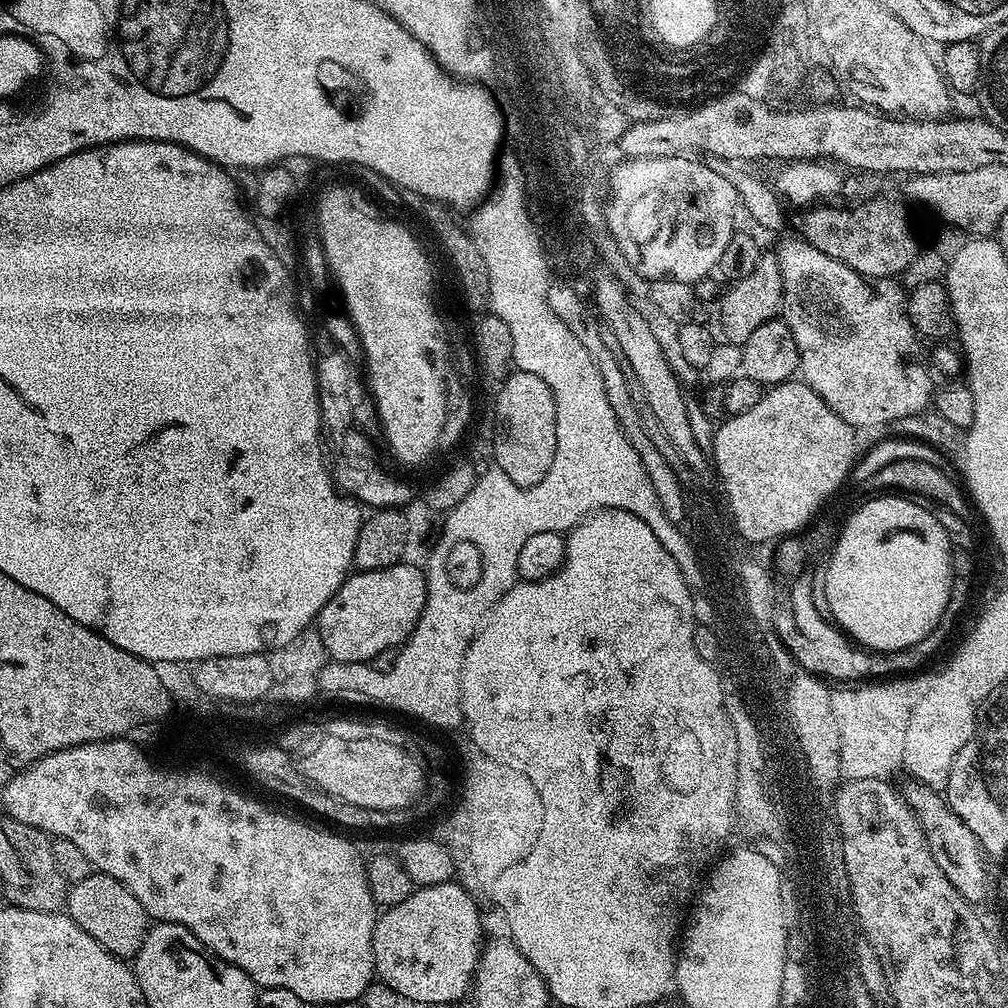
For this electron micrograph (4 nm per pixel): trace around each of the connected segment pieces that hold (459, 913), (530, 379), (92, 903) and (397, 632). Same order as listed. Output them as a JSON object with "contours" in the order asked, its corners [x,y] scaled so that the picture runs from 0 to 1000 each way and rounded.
{"contours":[[[[445,875],[443,877],[436,877],[435,879],[423,879],[422,881],[414,880],[403,891],[403,895],[395,895],[395,899],[390,901],[382,901],[374,908],[373,918],[371,919],[371,931],[369,938],[371,938],[371,958],[373,959],[373,968],[376,975],[387,978],[387,982],[391,982],[398,993],[405,994],[410,992],[413,996],[448,996],[451,992],[456,992],[460,987],[465,987],[466,981],[469,979],[469,968],[472,960],[475,958],[478,947],[478,938],[481,936],[480,917],[476,914],[476,901],[473,890],[469,889],[453,875]]],[[[515,367],[505,368],[496,387],[493,399],[496,429],[486,438],[488,452],[492,455],[489,457],[510,482],[525,484],[542,474],[550,458],[550,446],[554,442],[550,391],[534,371]]],[[[92,864],[91,868],[81,871],[81,875],[70,878],[65,894],[65,908],[76,917],[89,931],[93,931],[109,946],[120,950],[134,949],[141,938],[149,920],[149,910],[141,903],[141,895],[104,865]]],[[[398,558],[385,564],[370,567],[350,566],[339,582],[319,601],[317,610],[312,616],[312,623],[317,626],[320,646],[335,659],[364,659],[372,656],[379,645],[396,644],[411,625],[421,604],[425,576],[420,563],[412,563],[405,558]]]]}

